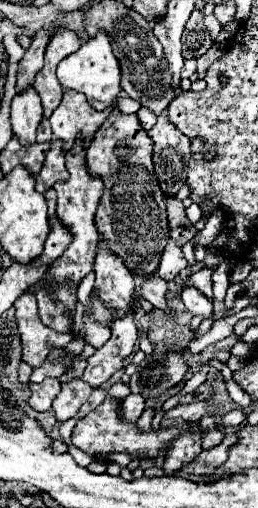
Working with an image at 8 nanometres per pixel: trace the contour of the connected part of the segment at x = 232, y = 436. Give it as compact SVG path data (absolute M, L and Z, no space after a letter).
M228 433L228 435L224 437L224 443L222 443L222 445L218 445L218 447L214 447L214 449L210 449L210 451L202 451L196 461L181 469L181 473L212 475L215 469L228 459L228 451L230 451L230 447L232 447L234 443L238 443L238 435L236 435L236 433Z

